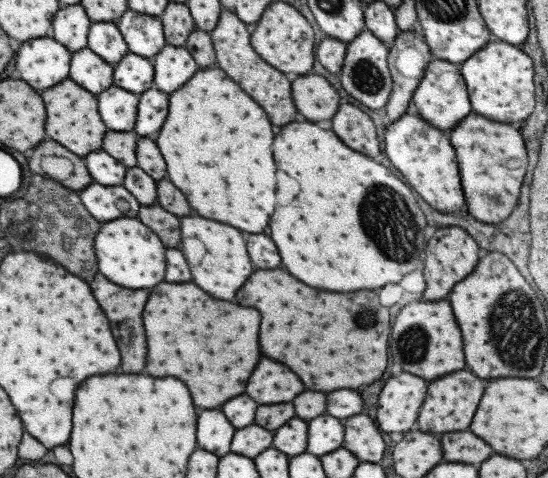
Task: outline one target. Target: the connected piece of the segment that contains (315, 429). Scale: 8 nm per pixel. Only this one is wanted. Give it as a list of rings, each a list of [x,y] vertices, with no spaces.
[[[328,414],[316,416],[306,424],[306,452],[314,456],[328,454],[342,446],[344,434],[342,434],[342,424],[336,418],[330,418]]]

